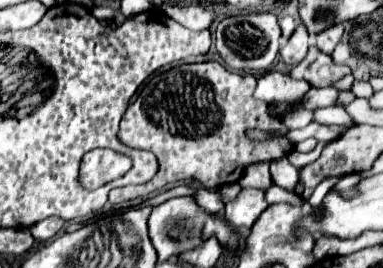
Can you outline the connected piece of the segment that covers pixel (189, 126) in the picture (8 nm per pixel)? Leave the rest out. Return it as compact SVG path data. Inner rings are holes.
M200 61L200 63L190 63L190 65L178 65L168 71L152 75L148 79L148 83L144 85L140 97L128 107L126 117L120 123L118 139L128 147L152 151L160 161L160 169L144 185L128 185L128 187L112 189L108 193L110 203L122 203L122 201L136 199L136 197L150 197L150 195L158 193L160 189L166 189L168 185L174 185L174 183L186 181L186 179L196 179L206 189L218 189L220 185L236 183L250 163L274 161L278 157L284 157L292 147L288 139L274 137L268 143L258 143L258 141L250 141L244 135L244 131L252 129L252 127L288 131L280 119L276 119L268 113L268 105L264 101L256 101L252 97L254 87L256 87L254 75L232 73L226 67L222 67L218 61Z

